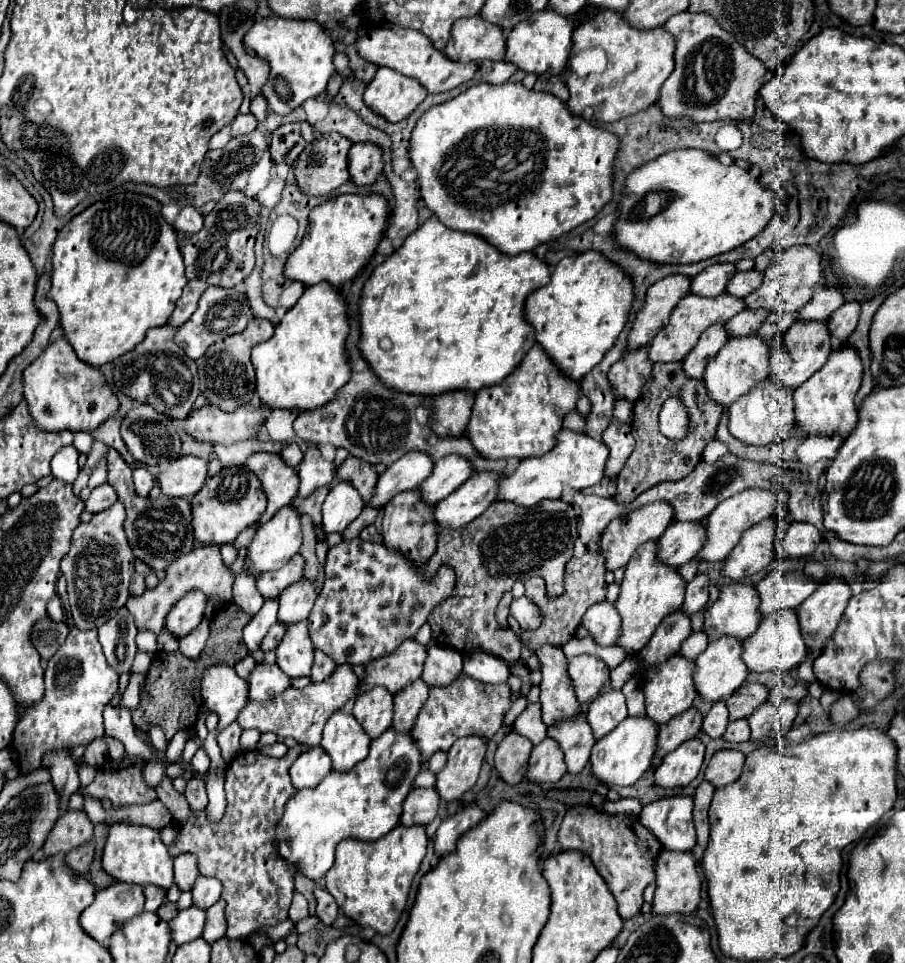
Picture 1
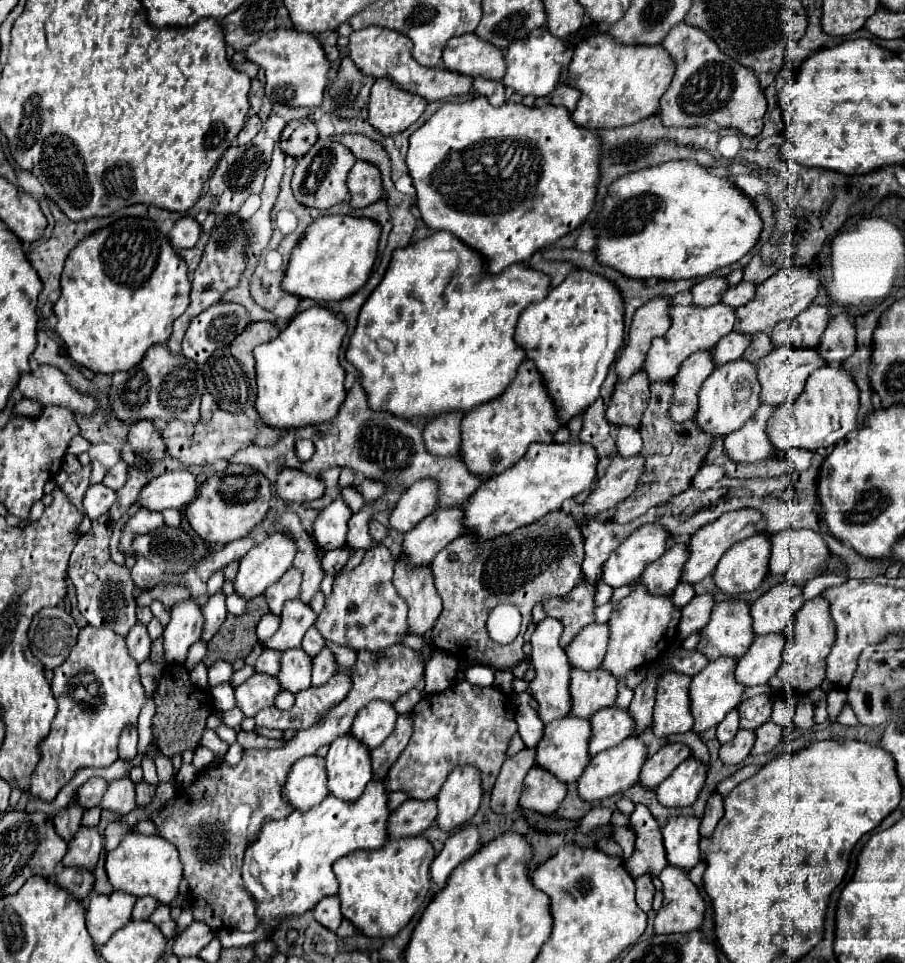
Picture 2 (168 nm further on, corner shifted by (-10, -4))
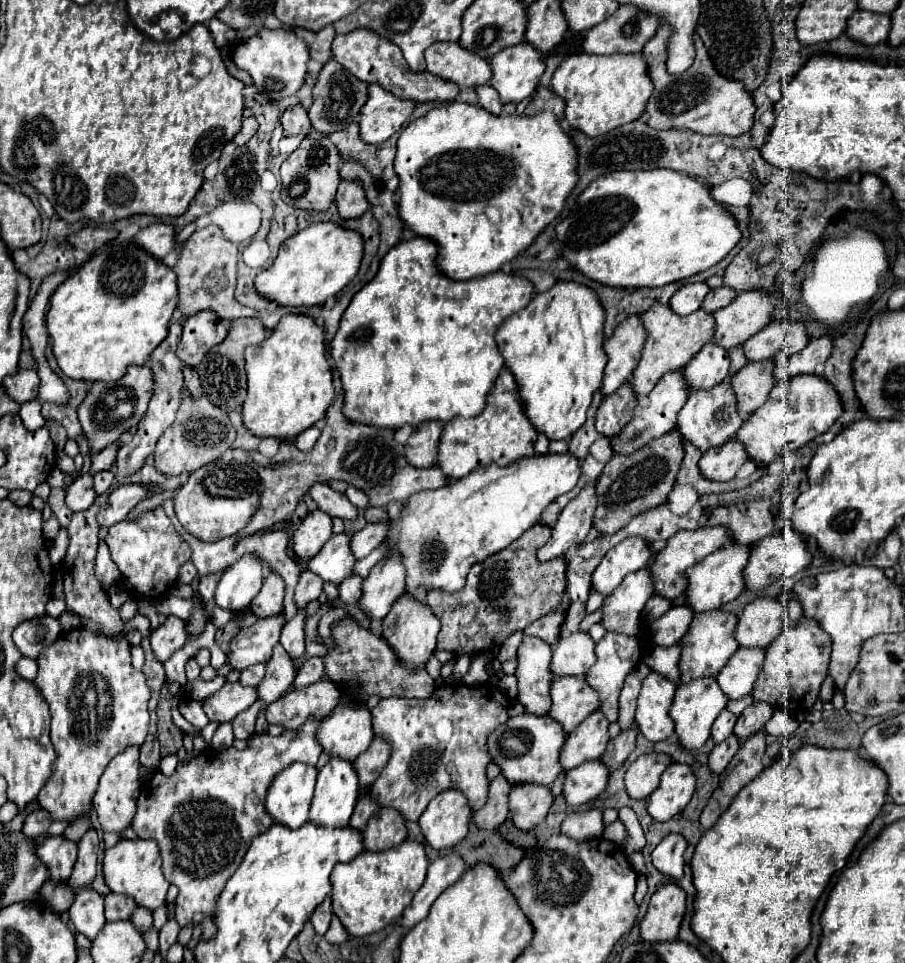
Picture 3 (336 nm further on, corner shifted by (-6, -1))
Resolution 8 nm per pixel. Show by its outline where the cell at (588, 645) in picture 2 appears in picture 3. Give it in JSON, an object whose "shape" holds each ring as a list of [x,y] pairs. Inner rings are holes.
{"shape":[[[574,632],[562,636],[552,648],[552,664],[550,670],[554,678],[564,676],[584,676],[586,670],[596,662],[594,658],[594,642],[590,634]]]}

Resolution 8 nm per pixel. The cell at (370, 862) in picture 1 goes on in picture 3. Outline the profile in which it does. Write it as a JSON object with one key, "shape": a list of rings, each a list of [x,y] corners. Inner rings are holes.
{"shape":[[[404,840],[402,844],[384,852],[362,852],[352,862],[336,864],[330,874],[332,912],[354,938],[380,932],[392,920],[402,916],[404,908],[412,902],[414,894],[422,886],[426,868],[428,858],[424,846],[410,840]]]}

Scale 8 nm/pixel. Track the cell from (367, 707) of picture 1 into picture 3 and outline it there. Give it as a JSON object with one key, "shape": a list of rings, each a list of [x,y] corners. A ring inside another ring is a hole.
{"shape":[[[362,702],[336,706],[330,718],[316,730],[318,744],[332,758],[346,758],[352,762],[374,740],[370,718],[370,710],[364,708]]]}

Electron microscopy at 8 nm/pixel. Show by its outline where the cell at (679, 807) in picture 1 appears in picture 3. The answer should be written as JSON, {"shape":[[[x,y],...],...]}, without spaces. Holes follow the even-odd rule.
{"shape":[[[668,834],[652,852],[652,864],[668,878],[678,880],[684,876],[686,840],[680,834]]]}

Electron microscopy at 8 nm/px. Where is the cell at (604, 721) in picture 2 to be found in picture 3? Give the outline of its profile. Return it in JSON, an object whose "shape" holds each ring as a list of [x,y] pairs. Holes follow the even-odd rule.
{"shape":[[[592,712],[572,734],[568,734],[560,754],[562,768],[568,772],[588,760],[598,760],[610,740],[608,726],[602,712]]]}

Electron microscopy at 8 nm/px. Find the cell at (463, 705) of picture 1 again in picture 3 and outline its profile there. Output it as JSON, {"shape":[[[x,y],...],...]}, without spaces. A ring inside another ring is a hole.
{"shape":[[[478,684],[478,686],[440,686],[436,692],[426,700],[416,698],[384,698],[372,708],[372,726],[374,736],[382,738],[390,744],[390,758],[378,780],[366,788],[360,790],[360,796],[368,794],[376,804],[388,806],[398,810],[406,820],[416,822],[432,798],[436,798],[444,790],[460,790],[468,806],[476,812],[486,804],[488,798],[488,778],[486,778],[486,766],[490,762],[488,750],[486,750],[486,738],[488,734],[504,724],[508,720],[508,698],[504,692],[494,684]]]}

